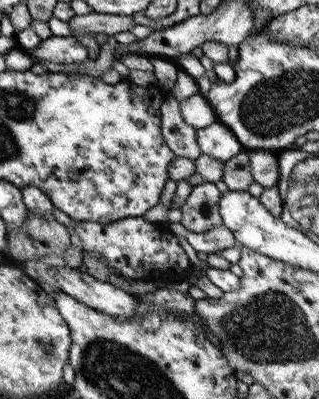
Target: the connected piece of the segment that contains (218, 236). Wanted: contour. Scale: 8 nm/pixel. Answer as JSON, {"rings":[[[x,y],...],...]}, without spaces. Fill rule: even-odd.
{"rings":[[[169,222],[168,230],[174,235],[185,237],[185,241],[201,256],[230,248],[235,242],[233,234],[223,225],[211,226],[203,233],[187,231],[180,223]]]}

